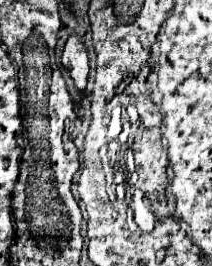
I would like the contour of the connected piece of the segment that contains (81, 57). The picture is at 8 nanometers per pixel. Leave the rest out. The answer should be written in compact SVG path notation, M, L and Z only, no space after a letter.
M71 35L69 41L65 43L65 49L61 55L61 65L69 71L71 79L75 81L75 87L79 91L85 91L87 75L89 75L89 57L87 57L85 45L81 43L79 37Z

